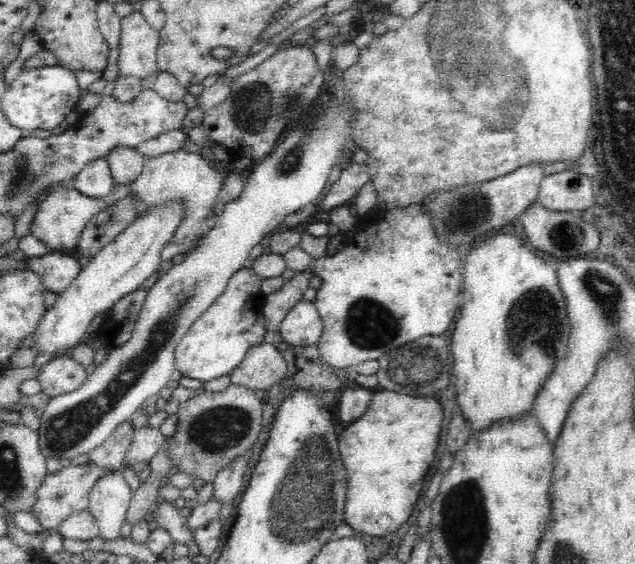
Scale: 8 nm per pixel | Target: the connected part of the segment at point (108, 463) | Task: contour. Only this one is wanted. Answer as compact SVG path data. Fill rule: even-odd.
M129 420L119 424L101 445L89 452L88 462L111 470L120 469L131 445L134 429Z

